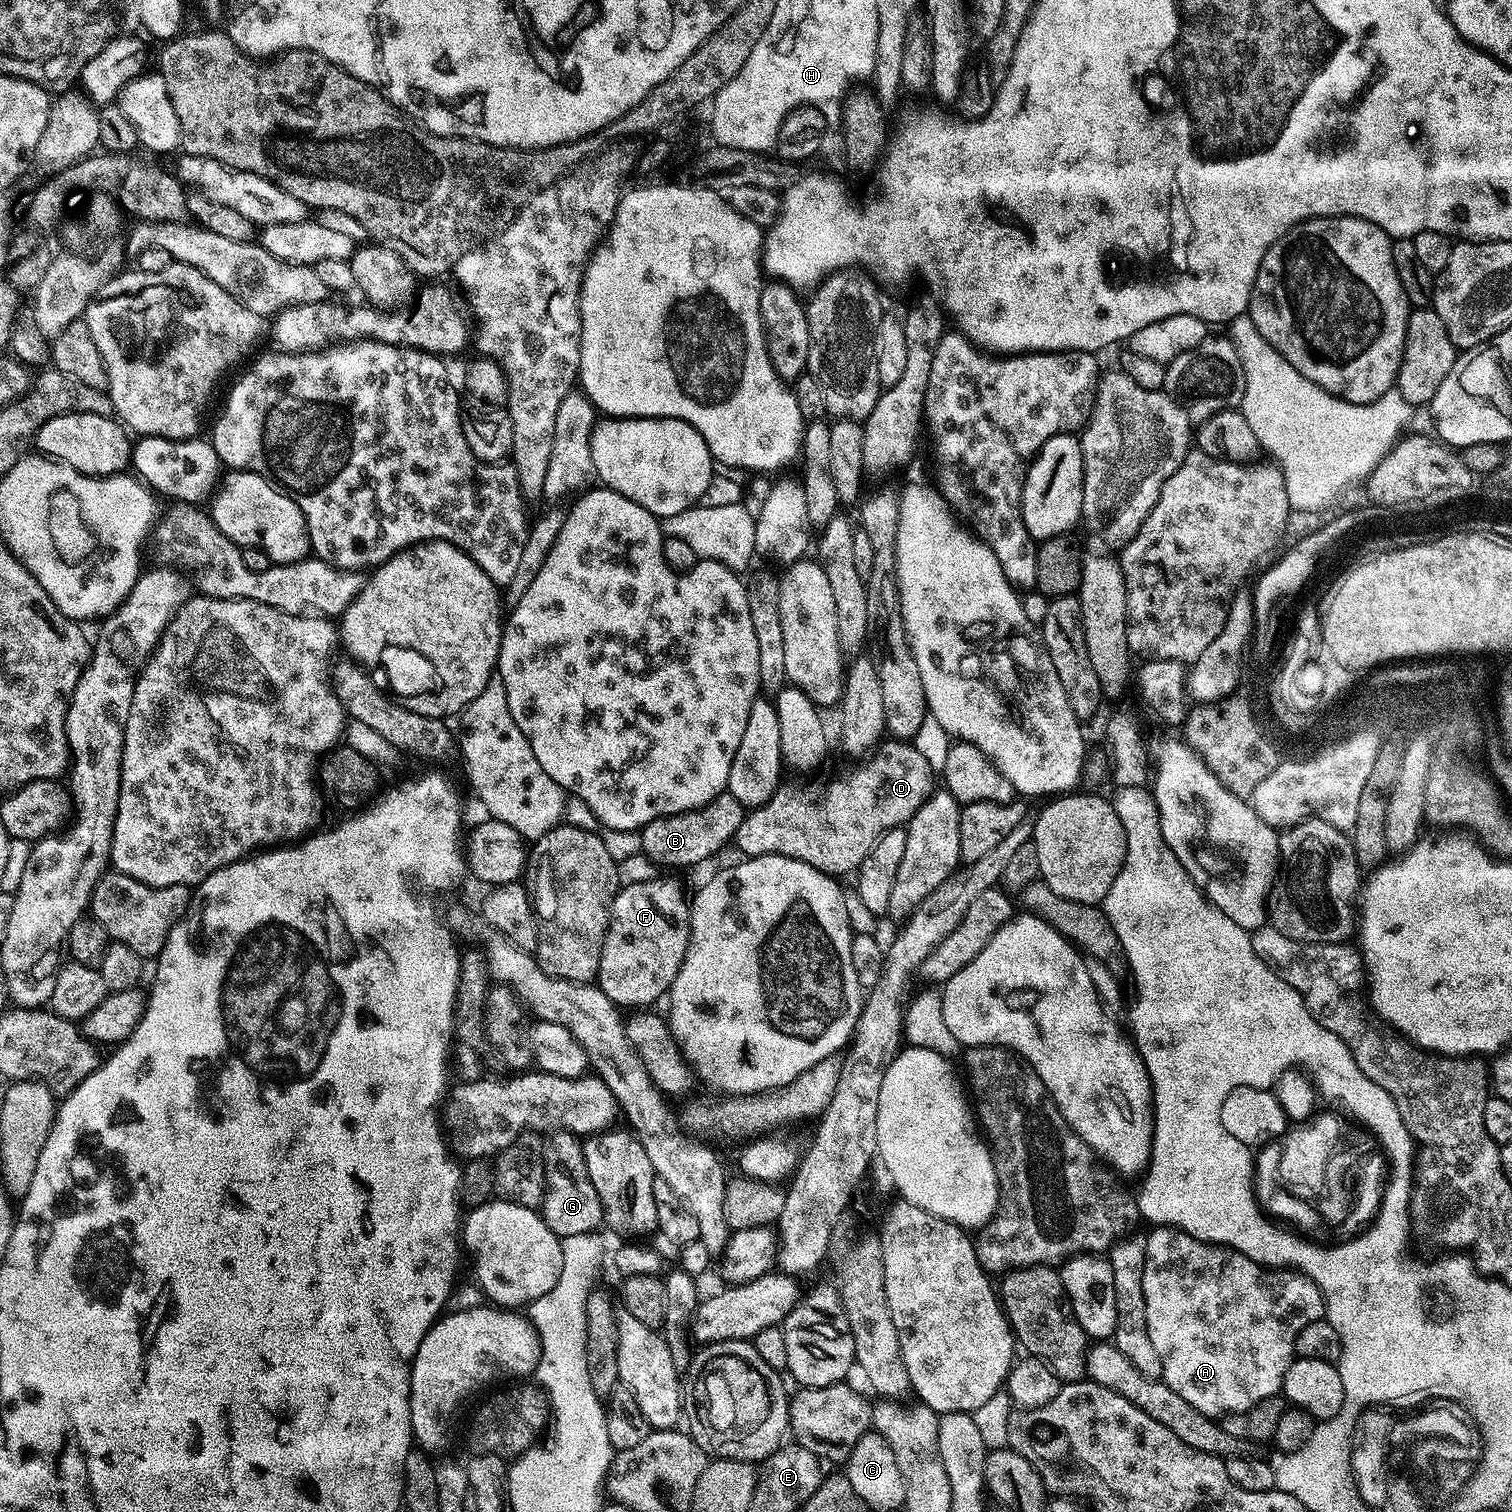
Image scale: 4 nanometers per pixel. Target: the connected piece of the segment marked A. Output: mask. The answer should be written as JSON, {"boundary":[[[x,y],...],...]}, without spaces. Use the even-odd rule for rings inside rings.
{"boundary":[[[1167,1232],[1163,1239],[1156,1238],[1153,1241],[1148,1249],[1148,1261],[1144,1263],[1142,1290],[1146,1294],[1146,1330],[1150,1334],[1150,1342],[1154,1342],[1154,1350],[1158,1350],[1158,1358],[1162,1358],[1163,1384],[1170,1386],[1170,1390],[1174,1390],[1174,1394],[1186,1398],[1186,1402],[1190,1402],[1190,1406],[1194,1406],[1194,1410],[1202,1410],[1202,1414],[1213,1418],[1231,1416],[1233,1412],[1245,1412],[1258,1402],[1277,1395],[1283,1389],[1286,1370],[1292,1365],[1296,1356],[1298,1330],[1302,1330],[1302,1326],[1306,1326],[1310,1322],[1325,1319],[1323,1294],[1314,1286],[1307,1286],[1308,1288],[1268,1288],[1270,1272],[1264,1265],[1255,1264],[1245,1255],[1239,1255],[1238,1250],[1212,1250],[1212,1247],[1205,1247],[1204,1242],[1192,1238],[1189,1232]]]}

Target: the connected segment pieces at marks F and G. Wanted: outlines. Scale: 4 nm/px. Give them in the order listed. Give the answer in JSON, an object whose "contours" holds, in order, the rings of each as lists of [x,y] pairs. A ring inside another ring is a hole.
{"contours":[[[[647,880],[637,884],[625,884],[617,892],[612,903],[612,913],[608,923],[608,932],[604,935],[602,958],[600,959],[600,975],[598,986],[621,1009],[644,1010],[656,999],[663,997],[671,989],[674,978],[686,958],[688,936],[691,934],[690,900],[680,889],[676,880]]],[[[556,1130],[547,1137],[544,1146],[544,1202],[542,1217],[550,1231],[559,1238],[595,1232],[604,1224],[602,1202],[590,1174],[586,1170],[581,1137]]]]}

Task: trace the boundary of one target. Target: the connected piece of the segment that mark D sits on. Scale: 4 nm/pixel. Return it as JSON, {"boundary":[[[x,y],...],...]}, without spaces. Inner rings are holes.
{"boundary":[[[888,738],[883,741],[863,761],[857,772],[852,773],[848,780],[836,780],[824,792],[820,804],[812,800],[803,800],[792,788],[781,786],[774,795],[761,806],[751,809],[745,815],[742,826],[736,831],[735,847],[744,851],[745,857],[750,856],[785,856],[798,862],[806,862],[814,866],[814,870],[825,872],[827,876],[844,878],[844,875],[855,873],[860,863],[874,850],[874,842],[886,834],[891,828],[903,828],[908,821],[926,802],[934,791],[932,776],[934,769],[922,754],[910,742]]]}

